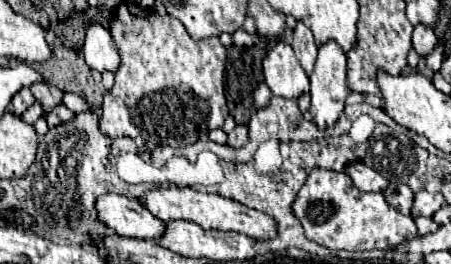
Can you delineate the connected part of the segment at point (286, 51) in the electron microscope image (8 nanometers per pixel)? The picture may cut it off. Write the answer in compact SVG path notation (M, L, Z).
M279 41L263 61L265 83L273 95L285 99L299 99L309 91L309 77L299 65L291 45Z

